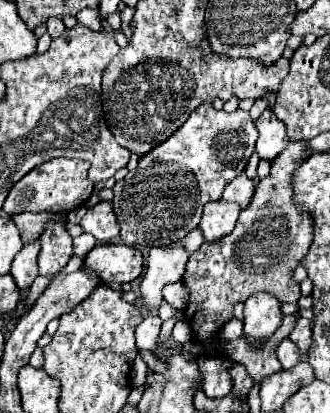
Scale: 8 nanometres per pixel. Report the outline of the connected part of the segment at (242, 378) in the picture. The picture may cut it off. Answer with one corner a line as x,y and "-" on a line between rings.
234,363
234,367
230,369
230,375
234,377
234,389
232,389
232,393
236,393
236,395
248,395
250,387
252,387
252,377
246,373
246,369
242,369
242,365

